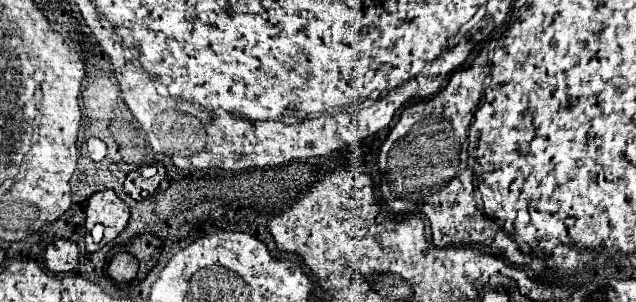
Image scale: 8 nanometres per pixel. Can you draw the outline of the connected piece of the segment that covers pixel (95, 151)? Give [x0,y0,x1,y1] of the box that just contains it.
[87,137,107,161]

